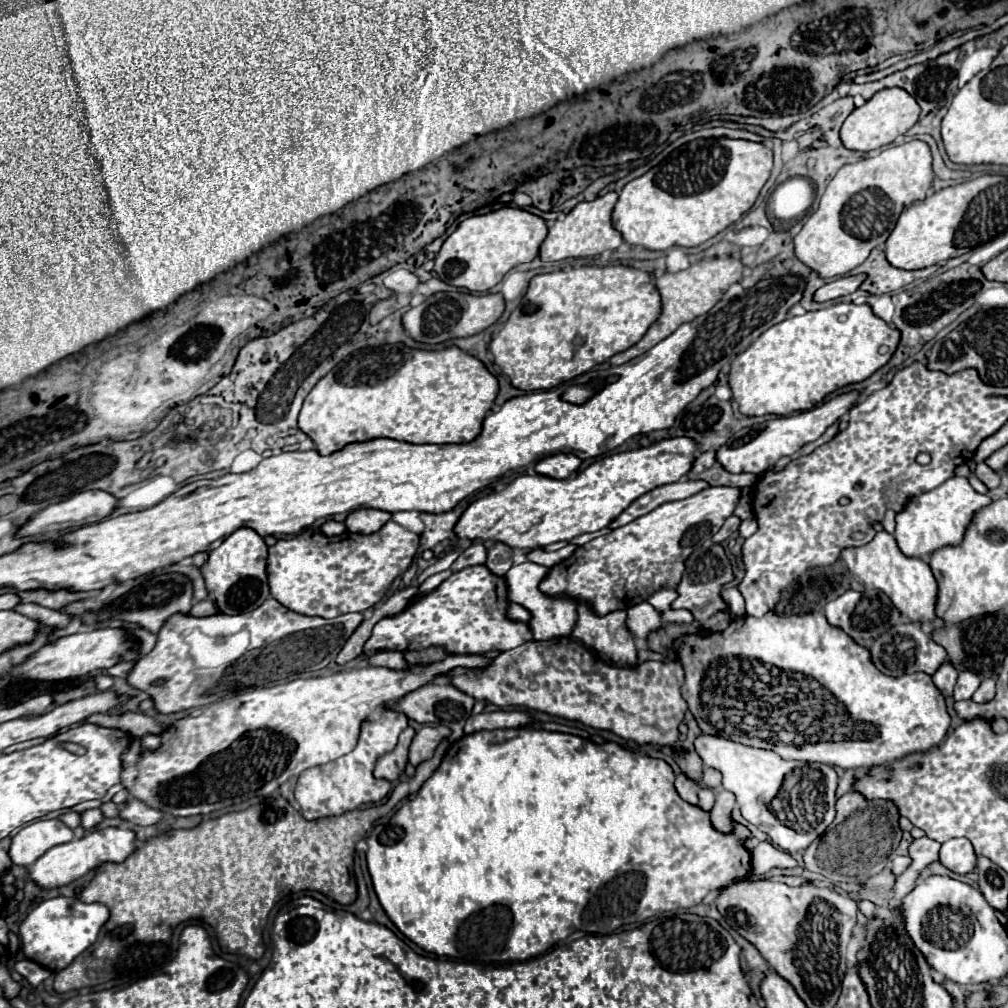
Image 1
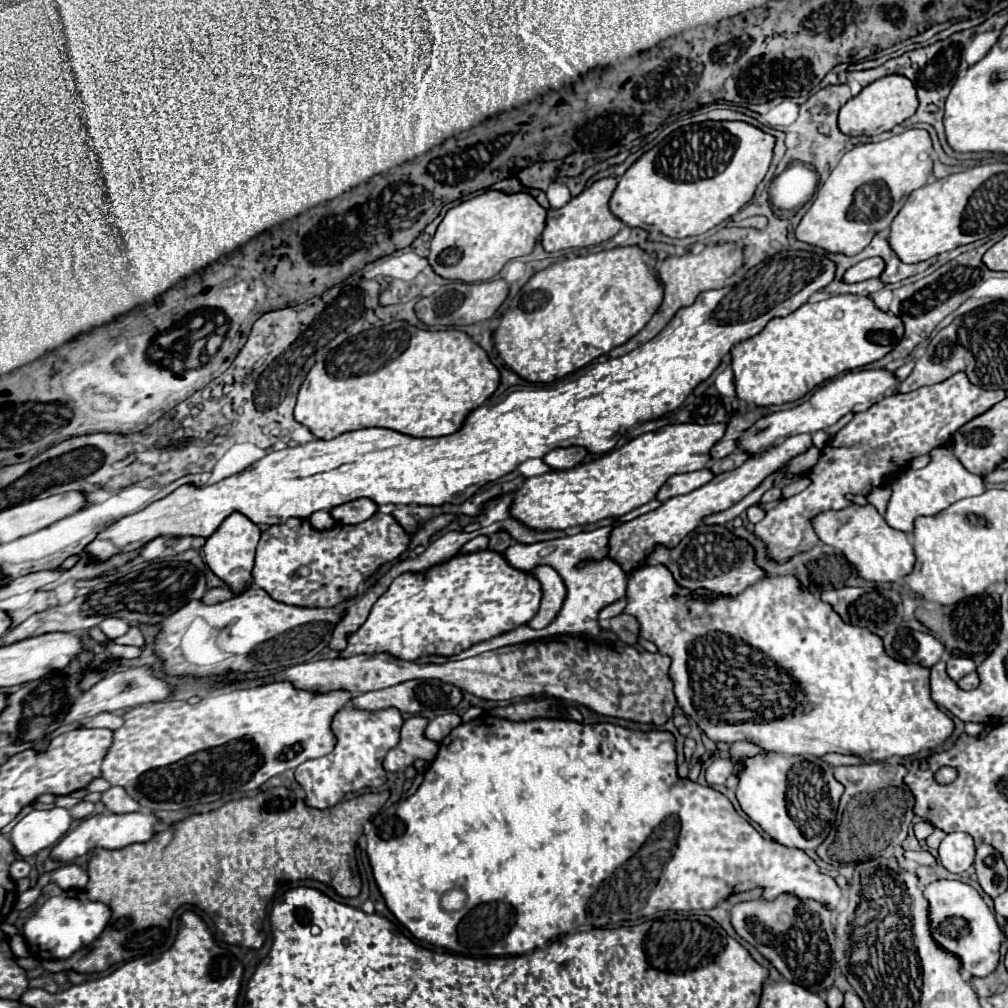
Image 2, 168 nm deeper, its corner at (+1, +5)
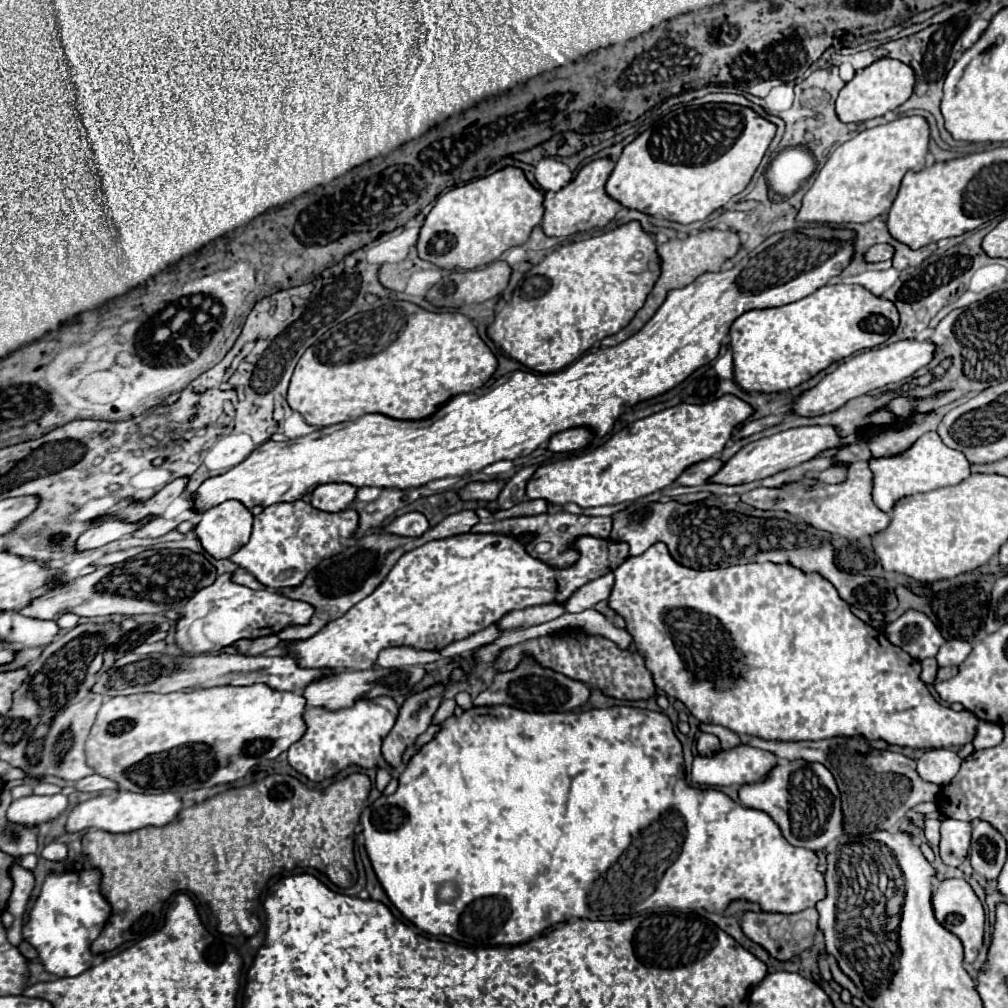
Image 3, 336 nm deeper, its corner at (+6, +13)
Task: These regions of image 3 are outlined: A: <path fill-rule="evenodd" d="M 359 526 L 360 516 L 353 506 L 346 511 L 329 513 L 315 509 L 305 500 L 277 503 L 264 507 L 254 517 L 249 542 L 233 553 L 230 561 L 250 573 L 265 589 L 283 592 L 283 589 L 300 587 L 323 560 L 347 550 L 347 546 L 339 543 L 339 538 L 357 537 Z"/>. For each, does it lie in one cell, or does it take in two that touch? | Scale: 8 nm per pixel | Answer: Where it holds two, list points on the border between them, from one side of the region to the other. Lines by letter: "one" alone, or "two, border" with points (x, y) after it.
A: one

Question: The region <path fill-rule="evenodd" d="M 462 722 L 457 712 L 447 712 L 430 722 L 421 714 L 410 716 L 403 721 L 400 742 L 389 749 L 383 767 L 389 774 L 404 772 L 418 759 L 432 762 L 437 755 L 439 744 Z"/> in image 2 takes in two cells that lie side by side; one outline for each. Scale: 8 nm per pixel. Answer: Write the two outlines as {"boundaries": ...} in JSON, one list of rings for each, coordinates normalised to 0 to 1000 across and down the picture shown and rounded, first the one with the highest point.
{"boundaries":[[[[443,706],[426,716],[422,724],[422,731],[437,738],[450,724],[450,721],[456,719],[456,717],[459,716],[453,706]]],[[[418,708],[407,710],[400,715],[397,736],[386,743],[380,756],[380,761],[386,768],[401,766],[415,753],[429,756],[434,749],[436,738],[422,731],[426,718]]]]}

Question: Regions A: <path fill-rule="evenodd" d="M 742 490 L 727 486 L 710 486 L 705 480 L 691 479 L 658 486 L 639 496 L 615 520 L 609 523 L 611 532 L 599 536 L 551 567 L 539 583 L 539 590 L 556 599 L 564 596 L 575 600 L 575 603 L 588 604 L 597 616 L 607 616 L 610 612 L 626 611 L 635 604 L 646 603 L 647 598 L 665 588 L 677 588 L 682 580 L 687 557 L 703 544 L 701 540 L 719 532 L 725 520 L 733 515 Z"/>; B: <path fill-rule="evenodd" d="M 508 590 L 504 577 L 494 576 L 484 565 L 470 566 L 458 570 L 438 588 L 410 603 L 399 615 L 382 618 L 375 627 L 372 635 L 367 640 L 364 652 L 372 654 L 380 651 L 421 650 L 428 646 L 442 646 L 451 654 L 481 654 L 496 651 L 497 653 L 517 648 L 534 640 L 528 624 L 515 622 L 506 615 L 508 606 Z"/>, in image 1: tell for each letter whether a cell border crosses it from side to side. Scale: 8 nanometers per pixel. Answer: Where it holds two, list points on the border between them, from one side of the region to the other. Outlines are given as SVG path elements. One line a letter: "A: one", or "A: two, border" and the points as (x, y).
A: two, border (710, 486), (682, 499), (662, 503), (652, 510), (611, 530)
B: one

